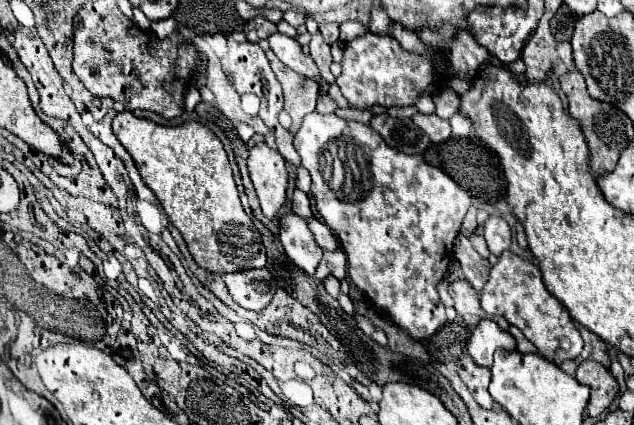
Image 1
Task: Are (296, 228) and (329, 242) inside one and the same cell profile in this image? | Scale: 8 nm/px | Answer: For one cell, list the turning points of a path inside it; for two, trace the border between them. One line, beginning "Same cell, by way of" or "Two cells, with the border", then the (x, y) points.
Two cells, with the border (306, 220), (306, 223), (308, 224), (308, 229), (310, 229), (310, 231), (312, 232), (315, 242), (323, 250)

